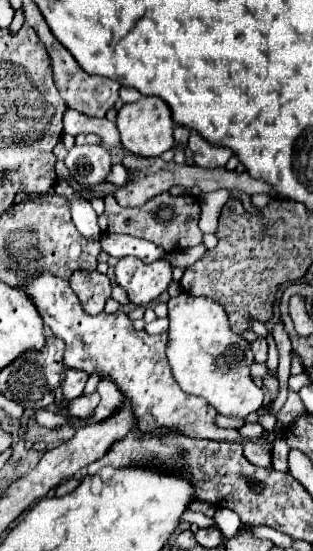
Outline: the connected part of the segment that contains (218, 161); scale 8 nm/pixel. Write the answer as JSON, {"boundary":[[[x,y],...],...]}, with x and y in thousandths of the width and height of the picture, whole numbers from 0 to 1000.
{"boundary":[[[607,243],[601,254],[601,269],[620,279],[620,298],[645,301],[645,305],[696,305],[716,301],[735,290],[735,272],[722,269],[696,269],[696,265],[658,265],[658,258],[645,258],[645,250],[633,250],[633,243]]]}

